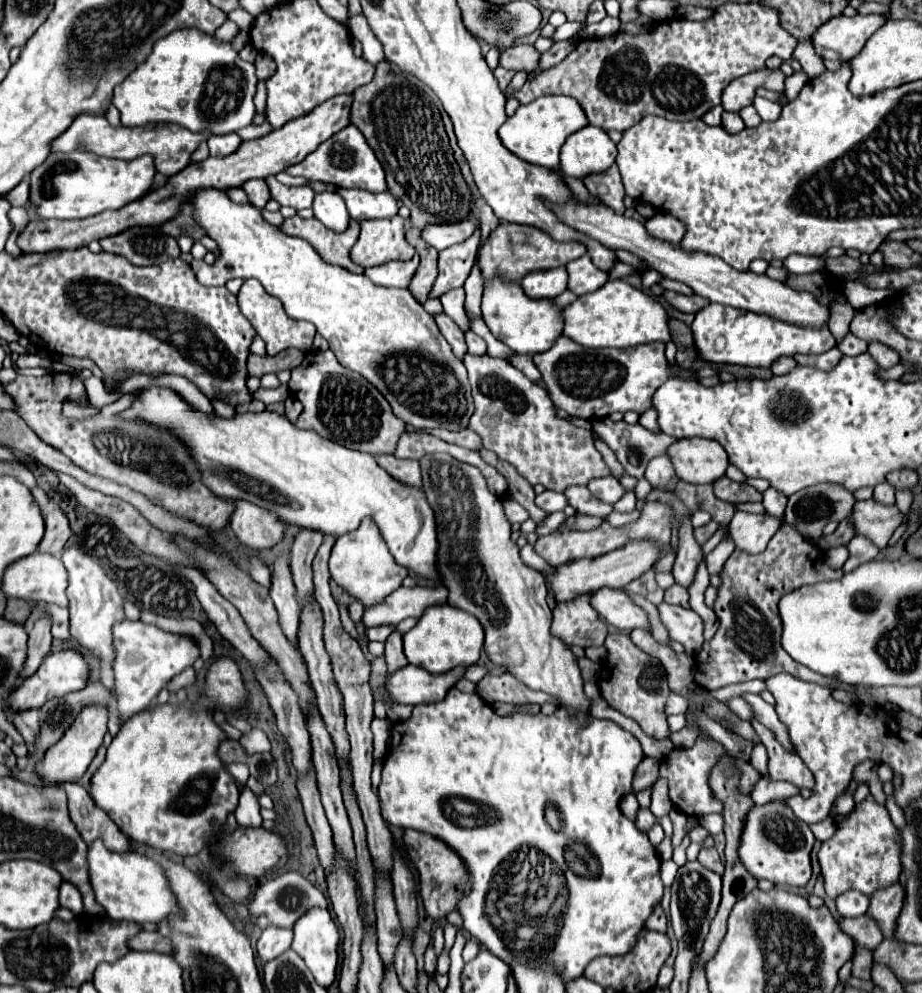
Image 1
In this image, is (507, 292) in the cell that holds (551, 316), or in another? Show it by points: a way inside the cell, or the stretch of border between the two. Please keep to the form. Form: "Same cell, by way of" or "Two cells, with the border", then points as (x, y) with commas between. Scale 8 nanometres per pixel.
Same cell, by way of (549, 314), (513, 301)

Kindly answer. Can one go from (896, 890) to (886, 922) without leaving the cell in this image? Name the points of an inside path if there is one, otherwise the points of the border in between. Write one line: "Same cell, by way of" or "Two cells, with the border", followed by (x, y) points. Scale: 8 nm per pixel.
Same cell, by way of (898, 897)

